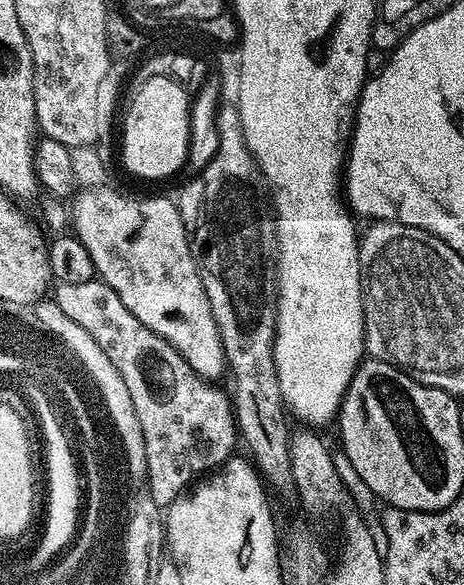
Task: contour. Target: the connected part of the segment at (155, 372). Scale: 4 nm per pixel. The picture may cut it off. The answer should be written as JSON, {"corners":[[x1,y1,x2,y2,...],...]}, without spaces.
{"corners":[[94,278,83,285,57,283,55,291,56,289,58,309,74,323,74,328,86,330,103,351,112,356,117,367,121,368,120,376,125,375,125,384,133,391,133,403,136,404,139,422,144,423,149,495,154,498,157,507,168,508,170,503,182,498,183,492,194,480,220,468,234,454,233,446,238,446,239,432,237,420,233,418,230,396,226,392,224,395,210,380,197,375,189,362,167,340,159,337,159,333,143,325,143,321,139,321,139,317,135,317,135,313,131,313,131,309,127,309,123,301,119,301,115,289,111,289,106,283]]}

